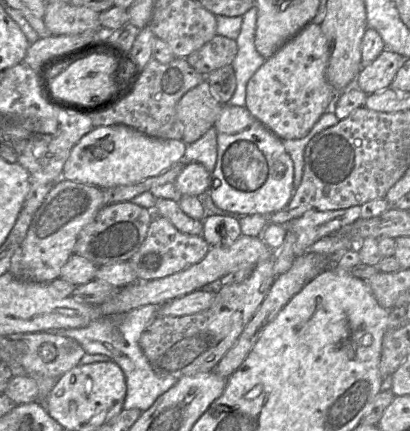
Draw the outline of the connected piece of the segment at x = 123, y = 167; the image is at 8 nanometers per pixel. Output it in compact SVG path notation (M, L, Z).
M125 125L94 127L72 147L61 178L100 189L132 185L177 165L185 150L182 140L152 138Z

